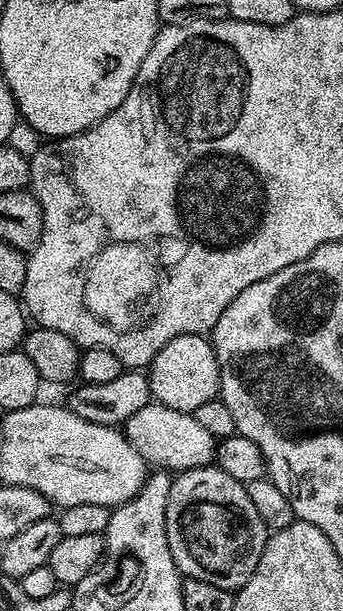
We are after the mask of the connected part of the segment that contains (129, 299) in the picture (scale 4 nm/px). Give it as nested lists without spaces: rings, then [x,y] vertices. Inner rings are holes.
[[[113,243],[86,266],[84,302],[93,315],[117,330],[137,329],[154,311],[159,272],[152,255],[144,250],[138,243]]]

